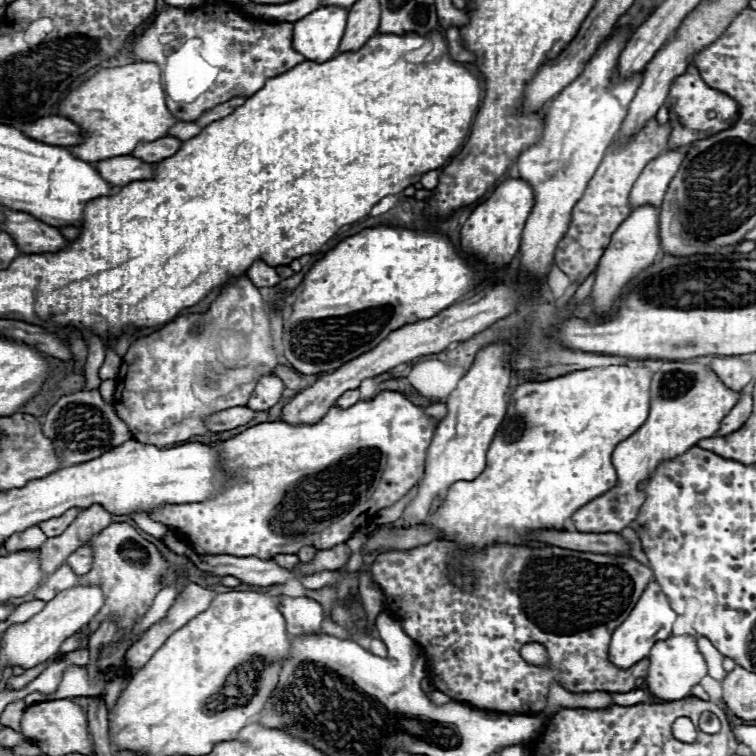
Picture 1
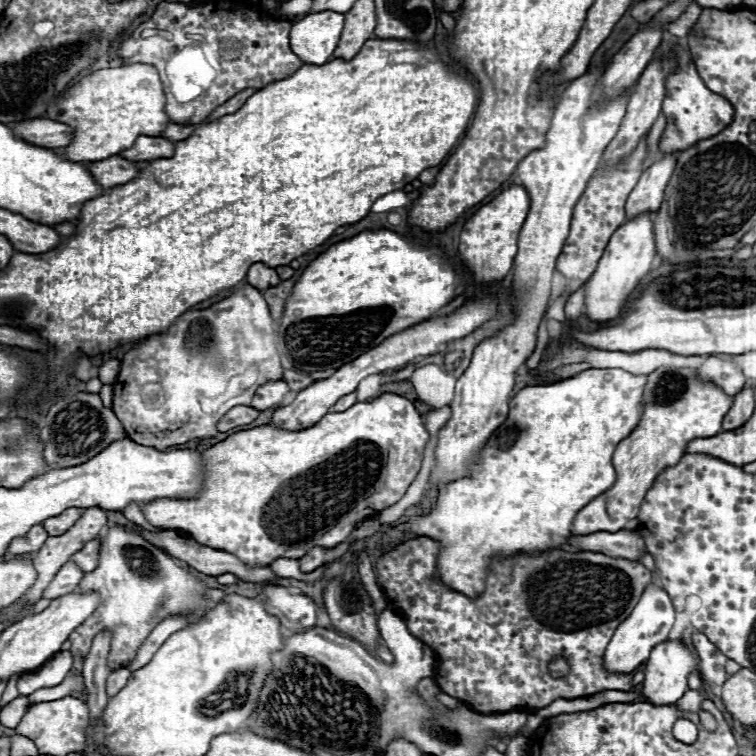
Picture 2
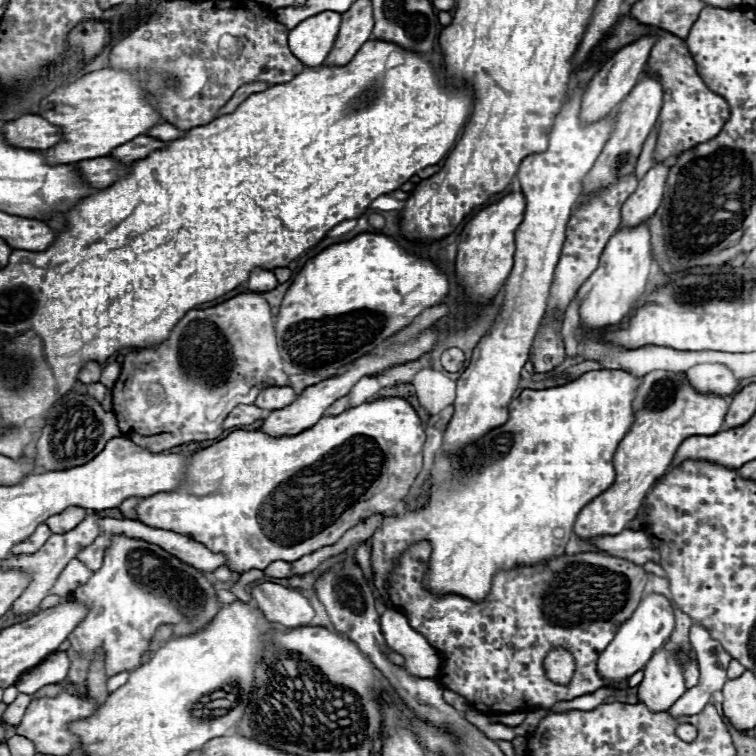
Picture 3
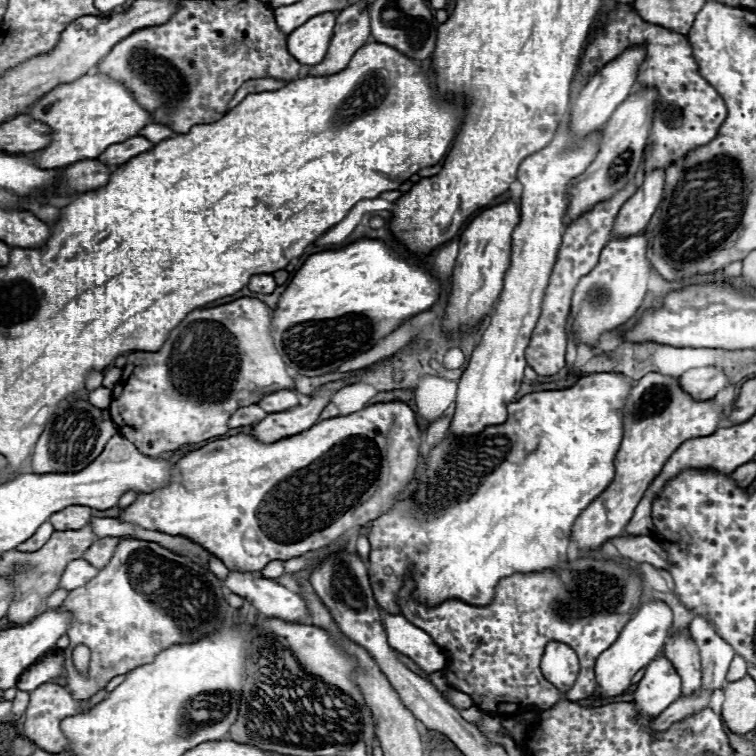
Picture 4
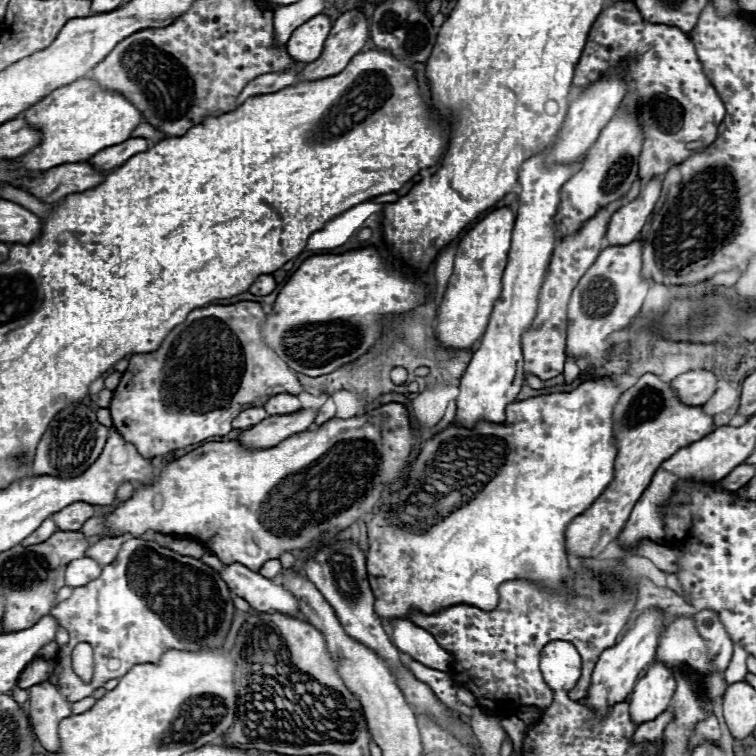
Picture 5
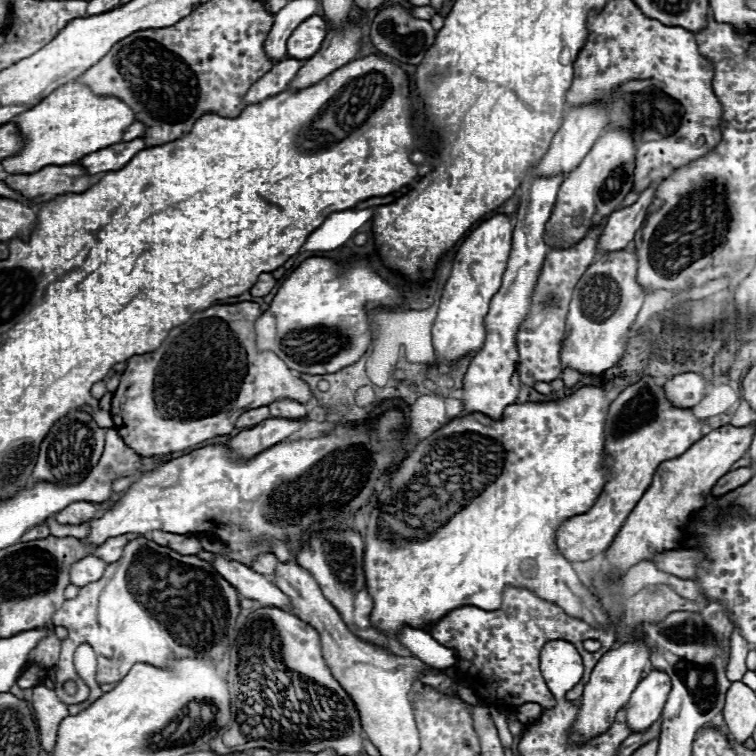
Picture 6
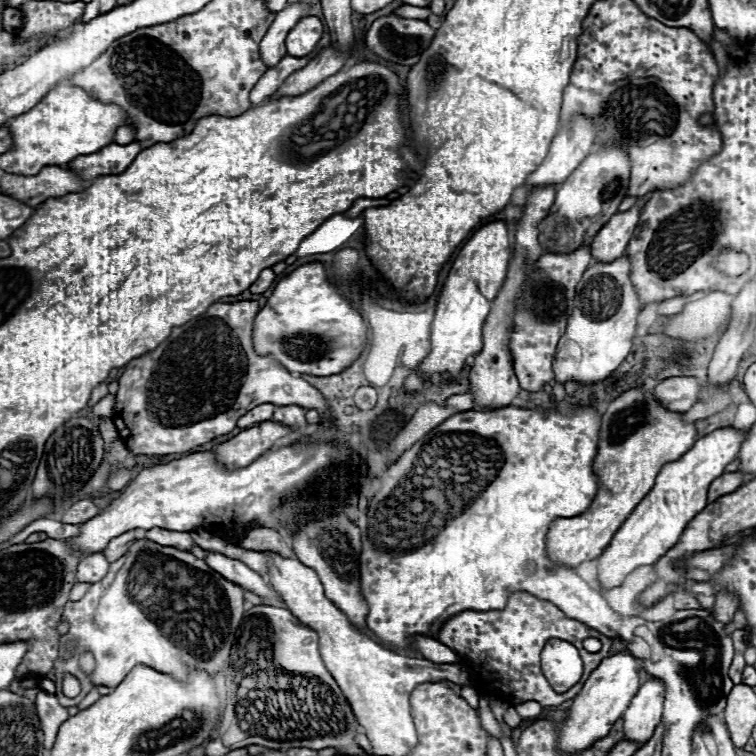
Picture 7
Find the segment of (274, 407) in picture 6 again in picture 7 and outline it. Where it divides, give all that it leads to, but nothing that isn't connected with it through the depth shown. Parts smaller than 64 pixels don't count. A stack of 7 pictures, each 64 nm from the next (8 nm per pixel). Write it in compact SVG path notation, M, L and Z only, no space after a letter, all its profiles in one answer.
M276 406L274 408L274 420L276 422L282 422L282 424L288 424L292 428L302 428L306 422L304 422L304 414L306 410L300 408L300 406Z

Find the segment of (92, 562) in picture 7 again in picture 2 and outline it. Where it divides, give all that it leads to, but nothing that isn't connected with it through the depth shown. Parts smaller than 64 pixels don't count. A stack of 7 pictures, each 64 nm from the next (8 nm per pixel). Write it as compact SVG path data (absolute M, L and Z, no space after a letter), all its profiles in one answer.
M68 562L60 568L60 572L54 576L54 580L48 584L48 588L42 592L42 598L58 598L66 592L74 592L78 588L78 582L82 580L84 572L74 564Z

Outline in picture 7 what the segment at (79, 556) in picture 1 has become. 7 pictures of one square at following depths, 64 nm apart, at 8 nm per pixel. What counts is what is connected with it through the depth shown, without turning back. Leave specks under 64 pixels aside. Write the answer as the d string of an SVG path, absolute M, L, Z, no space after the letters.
M134 530L134 532L126 532L122 536L116 536L114 540L108 542L108 546L102 550L102 554L108 558L108 562L116 562L122 554L128 552L128 548L134 540L142 538L142 534L144 534L142 530Z

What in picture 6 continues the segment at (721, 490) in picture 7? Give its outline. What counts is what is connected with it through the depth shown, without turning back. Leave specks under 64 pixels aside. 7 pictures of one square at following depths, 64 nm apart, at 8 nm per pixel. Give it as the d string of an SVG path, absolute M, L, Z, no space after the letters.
M736 468L736 470L730 470L726 476L722 476L714 484L712 496L724 496L724 494L740 488L742 484L746 484L752 476L754 476L754 468Z

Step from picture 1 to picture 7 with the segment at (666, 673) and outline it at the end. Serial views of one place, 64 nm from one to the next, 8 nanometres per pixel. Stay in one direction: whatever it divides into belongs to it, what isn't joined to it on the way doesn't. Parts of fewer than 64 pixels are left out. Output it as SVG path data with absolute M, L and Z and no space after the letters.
M648 678L632 698L628 710L622 714L624 732L628 740L644 744L654 728L660 724L662 702L664 702L664 682L660 678Z

